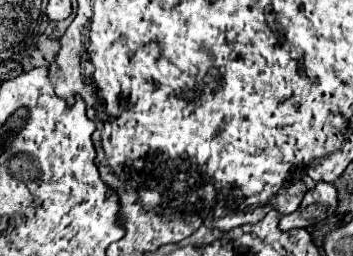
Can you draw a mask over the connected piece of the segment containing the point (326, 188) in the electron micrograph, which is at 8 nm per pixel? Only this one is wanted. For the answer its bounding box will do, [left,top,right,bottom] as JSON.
[279,182,337,230]

